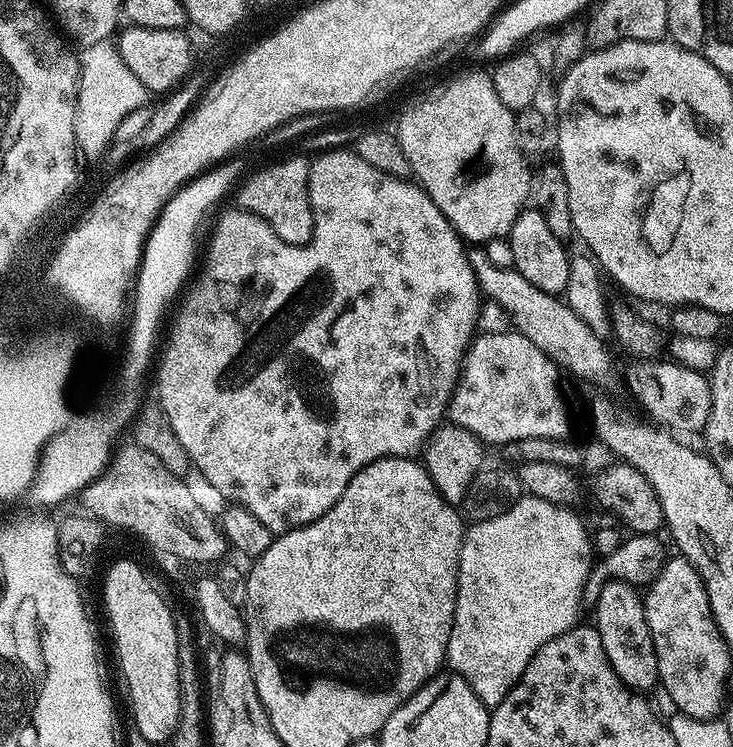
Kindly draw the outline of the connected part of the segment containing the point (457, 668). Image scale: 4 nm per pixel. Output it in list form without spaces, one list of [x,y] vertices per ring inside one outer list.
[[[524,494],[504,514],[473,523],[464,533],[456,579],[456,613],[446,664],[471,686],[489,710],[499,706],[506,694],[510,694],[526,666],[530,666],[530,658],[534,658],[546,642],[577,627],[579,620],[576,619],[582,609],[584,587],[594,563],[594,553],[590,532],[572,511],[563,504]]]

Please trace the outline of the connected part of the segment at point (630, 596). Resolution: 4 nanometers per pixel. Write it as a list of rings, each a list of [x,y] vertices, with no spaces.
[[[609,582],[602,585],[594,605],[594,626],[602,638],[602,650],[606,650],[610,666],[614,666],[614,674],[618,674],[618,678],[626,687],[644,694],[647,693],[647,688],[657,687],[660,675],[641,593],[636,593],[628,584],[631,583]]]

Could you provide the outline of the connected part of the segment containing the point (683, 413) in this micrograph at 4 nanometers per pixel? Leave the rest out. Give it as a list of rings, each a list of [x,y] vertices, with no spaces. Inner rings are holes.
[[[641,360],[628,365],[628,388],[632,396],[669,433],[703,433],[710,413],[711,388],[709,377],[675,362],[660,364],[652,360]],[[660,423],[660,424],[659,424]],[[665,424],[665,425],[664,425]]]

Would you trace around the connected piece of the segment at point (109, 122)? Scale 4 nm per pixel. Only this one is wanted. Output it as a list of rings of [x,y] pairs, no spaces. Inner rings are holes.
[[[103,40],[97,44],[87,45],[79,53],[80,61],[80,89],[76,99],[76,118],[79,121],[77,132],[80,133],[80,142],[84,145],[87,161],[96,162],[108,148],[108,143],[116,136],[120,123],[127,116],[132,116],[144,103],[150,99],[150,93],[142,82],[122,62],[122,54],[115,43]]]

